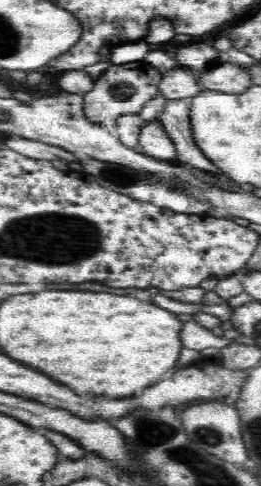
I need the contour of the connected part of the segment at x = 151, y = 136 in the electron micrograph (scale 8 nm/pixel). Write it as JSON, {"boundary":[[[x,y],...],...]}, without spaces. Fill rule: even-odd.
{"boundary":[[[159,121],[147,122],[139,135],[143,152],[153,158],[171,160],[176,157],[176,147]]]}

